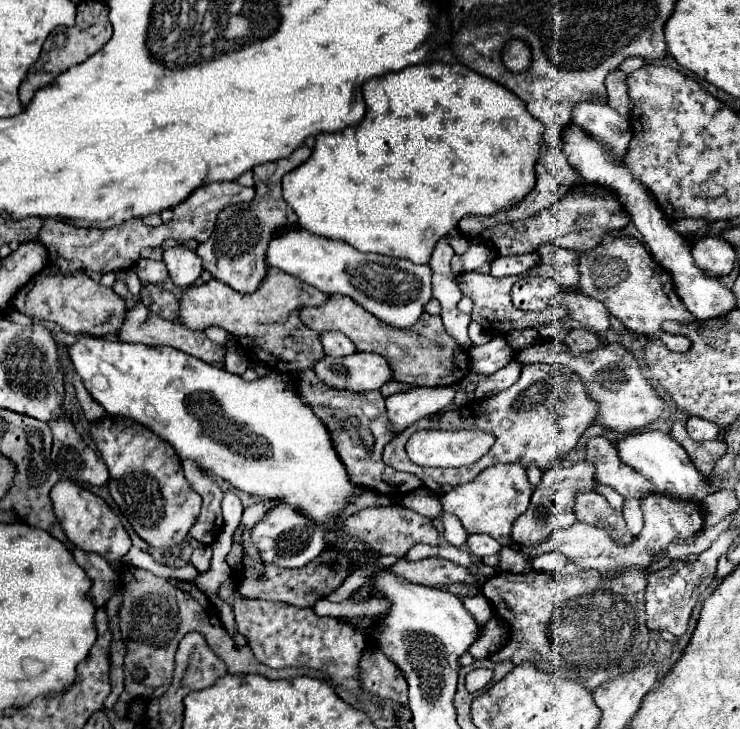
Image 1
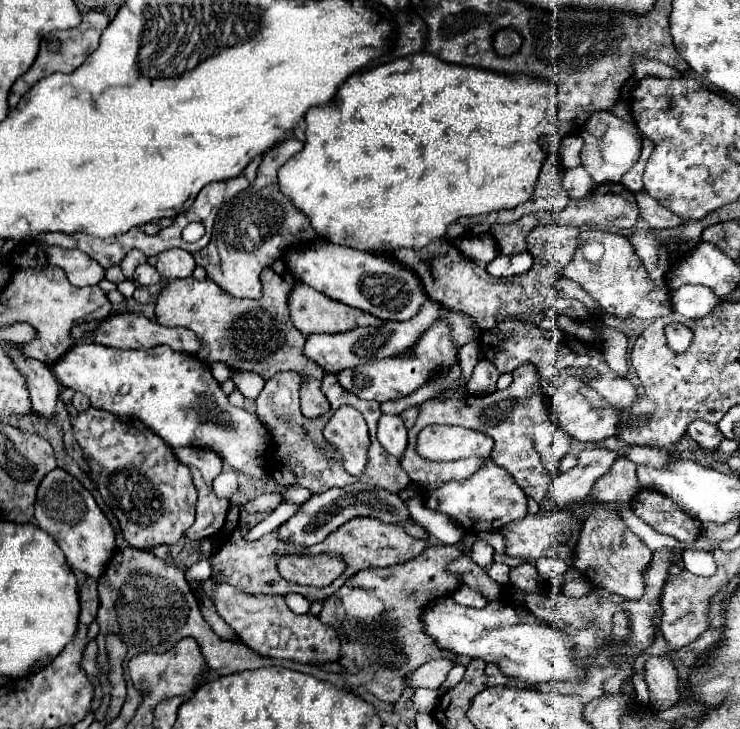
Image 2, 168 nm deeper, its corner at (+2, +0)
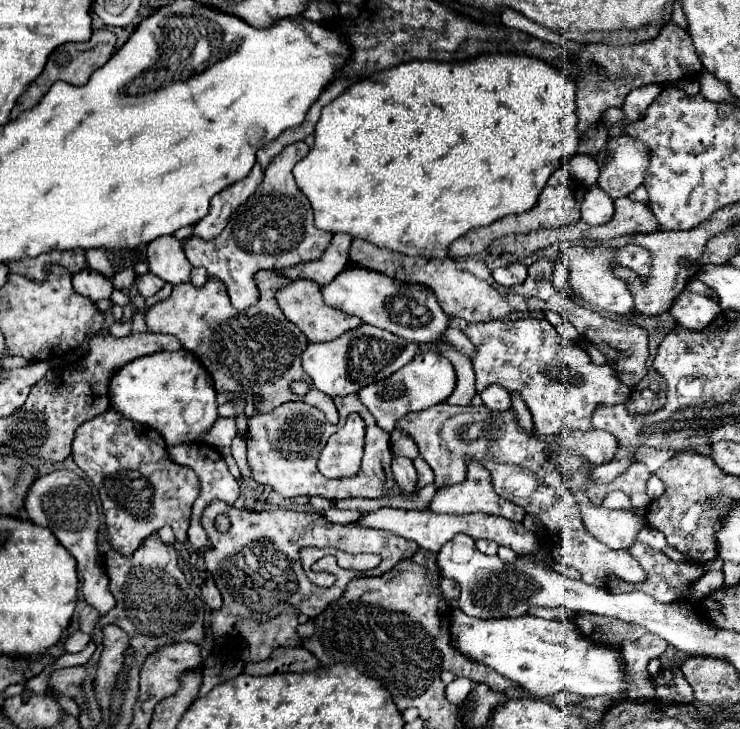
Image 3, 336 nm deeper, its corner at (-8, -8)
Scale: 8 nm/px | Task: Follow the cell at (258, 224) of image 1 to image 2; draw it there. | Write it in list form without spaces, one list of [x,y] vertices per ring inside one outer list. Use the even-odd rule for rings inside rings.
[[[284,138],[278,146],[270,148],[264,154],[256,180],[220,208],[210,244],[194,254],[196,264],[202,266],[208,272],[208,278],[212,278],[230,296],[258,300],[262,296],[260,272],[266,266],[272,266],[286,248],[308,246],[320,238],[310,220],[298,208],[294,208],[290,198],[280,192],[276,178],[280,166],[300,152],[302,146],[304,144],[296,138]],[[214,246],[218,256],[214,256]]]

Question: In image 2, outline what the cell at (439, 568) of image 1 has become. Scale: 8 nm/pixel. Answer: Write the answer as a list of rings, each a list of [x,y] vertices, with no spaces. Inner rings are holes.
[[[426,546],[424,552],[420,552],[418,556],[414,556],[412,560],[404,564],[394,564],[388,568],[368,568],[368,570],[356,572],[338,592],[334,592],[332,596],[324,600],[324,606],[318,618],[320,622],[332,626],[340,638],[338,664],[342,666],[340,674],[348,688],[362,686],[370,694],[374,694],[378,700],[394,704],[408,690],[406,678],[424,662],[434,658],[448,658],[452,662],[458,660],[454,652],[442,650],[424,632],[424,622],[422,622],[422,612],[428,602],[434,602],[436,598],[442,598],[442,596],[452,596],[454,588],[458,588],[460,578],[446,570],[448,562],[456,560],[458,556],[460,556],[460,550],[454,546]]]

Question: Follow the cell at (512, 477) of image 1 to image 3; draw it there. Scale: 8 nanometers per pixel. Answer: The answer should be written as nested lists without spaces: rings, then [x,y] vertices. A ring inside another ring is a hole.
[[[470,460],[468,462],[468,470],[470,470],[470,478],[466,478],[462,484],[456,486],[448,486],[448,488],[440,488],[436,492],[436,496],[430,502],[430,510],[438,512],[438,514],[490,514],[490,516],[502,516],[508,518],[512,522],[522,522],[524,520],[524,510],[512,502],[500,502],[500,496],[496,496],[490,478],[490,472],[484,468],[484,464],[480,464],[478,460]]]

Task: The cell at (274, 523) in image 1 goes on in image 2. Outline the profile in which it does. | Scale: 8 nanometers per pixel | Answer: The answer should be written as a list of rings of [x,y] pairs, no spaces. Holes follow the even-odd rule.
[[[356,482],[356,484],[346,486],[346,488],[332,488],[324,494],[312,496],[308,502],[302,504],[298,514],[292,516],[290,520],[286,520],[276,532],[282,536],[282,540],[308,548],[312,544],[322,542],[330,532],[334,532],[344,522],[348,522],[352,518],[358,518],[358,516],[376,518],[376,520],[386,522],[386,524],[400,524],[406,530],[406,534],[410,534],[414,538],[420,538],[420,540],[428,540],[428,536],[430,536],[424,526],[414,522],[414,518],[410,516],[406,504],[396,494],[386,492],[382,488],[374,488],[374,486],[364,484],[364,482]]]

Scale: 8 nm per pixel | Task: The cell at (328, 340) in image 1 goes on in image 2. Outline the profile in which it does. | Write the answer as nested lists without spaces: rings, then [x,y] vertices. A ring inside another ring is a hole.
[[[426,300],[426,304],[422,306],[422,312],[406,322],[384,322],[378,328],[360,326],[360,328],[354,328],[354,330],[348,330],[342,334],[312,334],[312,336],[308,336],[302,354],[308,360],[322,366],[324,372],[334,374],[334,376],[340,374],[342,370],[358,368],[358,366],[364,366],[374,360],[400,356],[418,342],[418,338],[426,332],[426,328],[430,328],[430,324],[434,324],[434,312],[438,312],[438,306],[440,304],[436,304],[434,300]]]

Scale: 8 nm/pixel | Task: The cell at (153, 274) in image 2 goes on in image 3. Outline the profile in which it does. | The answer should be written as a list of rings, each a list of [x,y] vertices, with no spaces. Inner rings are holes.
[[[148,272],[148,274],[142,274],[142,276],[138,276],[138,280],[136,280],[136,286],[138,286],[138,290],[140,290],[140,294],[144,296],[144,298],[148,298],[148,296],[154,296],[162,286],[164,286],[164,282],[156,276],[156,274],[152,274],[152,272]]]

